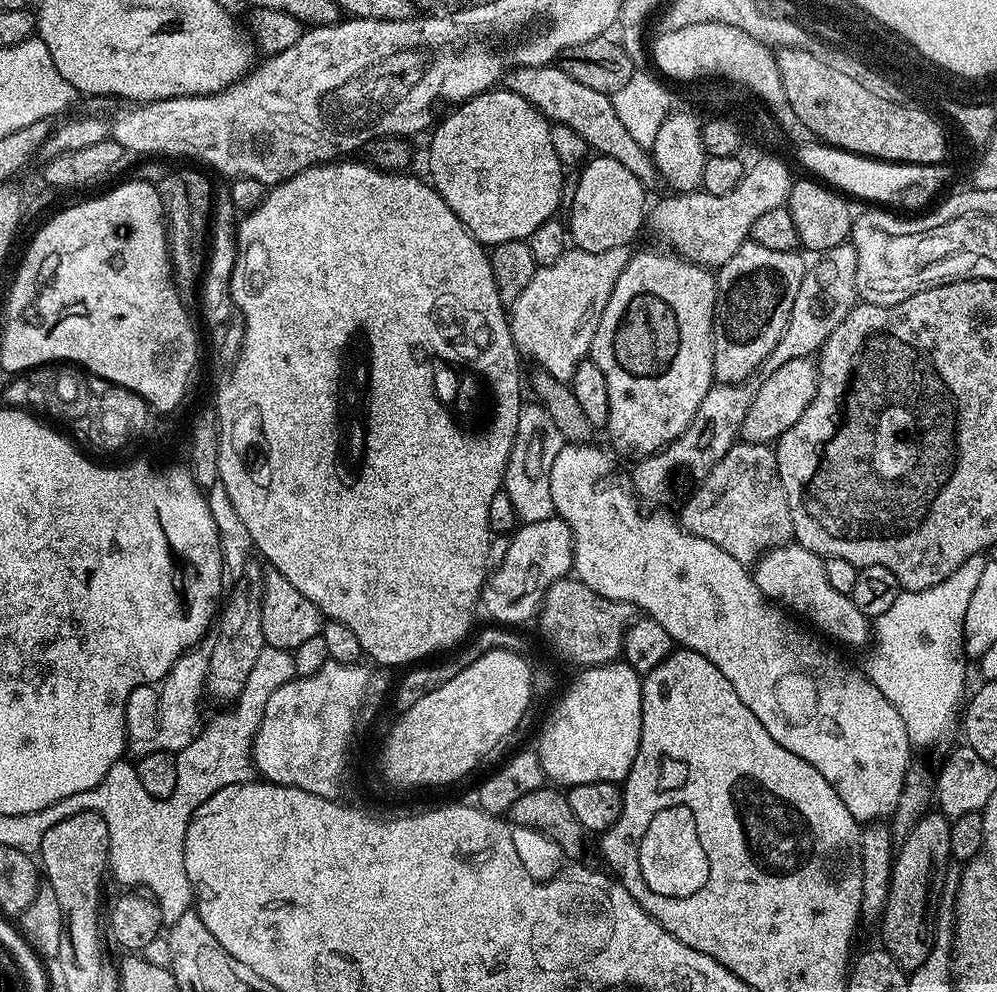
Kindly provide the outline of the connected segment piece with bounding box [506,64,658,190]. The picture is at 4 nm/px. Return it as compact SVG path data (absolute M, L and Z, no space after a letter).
M543 64L509 71L506 76L506 87L510 92L517 92L530 106L534 106L552 124L570 126L570 130L582 134L582 138L593 153L614 158L614 162L622 162L634 178L644 185L645 189L652 190L658 184L656 167L652 161L649 149L639 145L633 135L622 126L622 121L615 114L612 97L609 93L590 90L590 86L582 86L575 78L570 78L558 66Z

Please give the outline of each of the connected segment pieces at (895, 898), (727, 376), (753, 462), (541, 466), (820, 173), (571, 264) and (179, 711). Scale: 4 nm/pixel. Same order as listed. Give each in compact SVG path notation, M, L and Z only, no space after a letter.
M930 810L899 841L898 851L892 861L890 894L878 925L879 943L890 954L890 958L894 958L894 962L898 962L898 966L909 974L926 961L935 941L935 912L950 859L951 829L949 817L939 810Z
M745 242L715 273L716 301L712 341L714 342L715 383L742 384L763 369L766 358L778 346L790 310L794 310L794 294L802 286L806 260L799 251L766 250L766 246Z
M737 442L699 481L700 489L678 512L681 528L691 536L714 542L730 558L755 565L764 553L793 539L790 506L778 474L775 451L766 444Z
M524 402L520 405L518 430L502 485L510 502L514 502L516 519L520 524L542 522L555 513L554 498L550 498L550 470L554 466L554 458L558 458L566 443L564 436L558 434L558 426L550 422L550 414L546 414L544 407L539 402L531 403Z
M823 142L811 143L804 145L798 152L799 164L808 171L805 173L849 197L856 196L870 202L890 202L902 192L908 192L916 187L918 194L914 200L918 204L924 204L950 176L950 170L946 164L908 164L878 160L870 156L856 155L841 148L830 147Z
M572 246L558 262L537 267L526 290L510 306L512 340L521 357L536 360L535 367L556 380L571 381L580 361L589 355L602 310L606 310L614 282L618 282L629 255L627 247L587 252Z
M207 633L196 646L188 649L167 672L159 685L160 728L157 747L170 753L180 752L200 736L204 717L200 714L200 700L206 696L210 680L210 657L216 645L215 633Z

